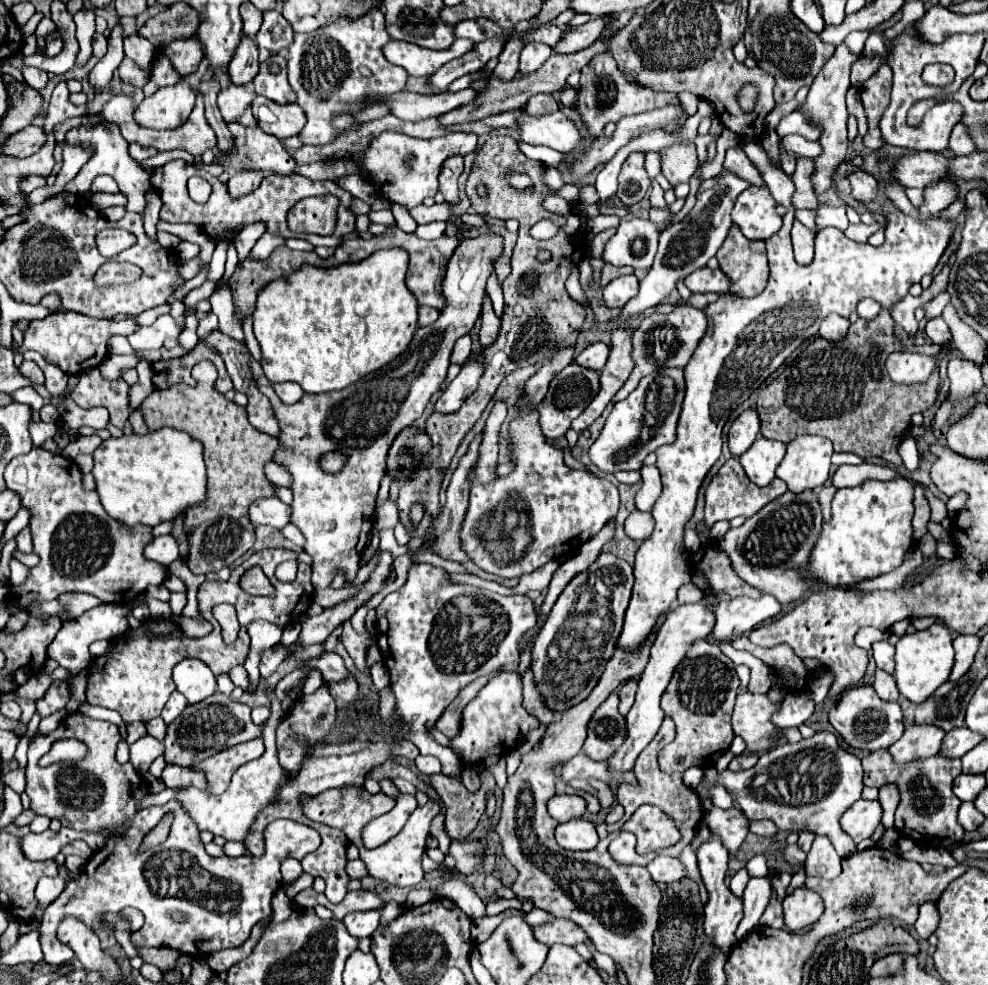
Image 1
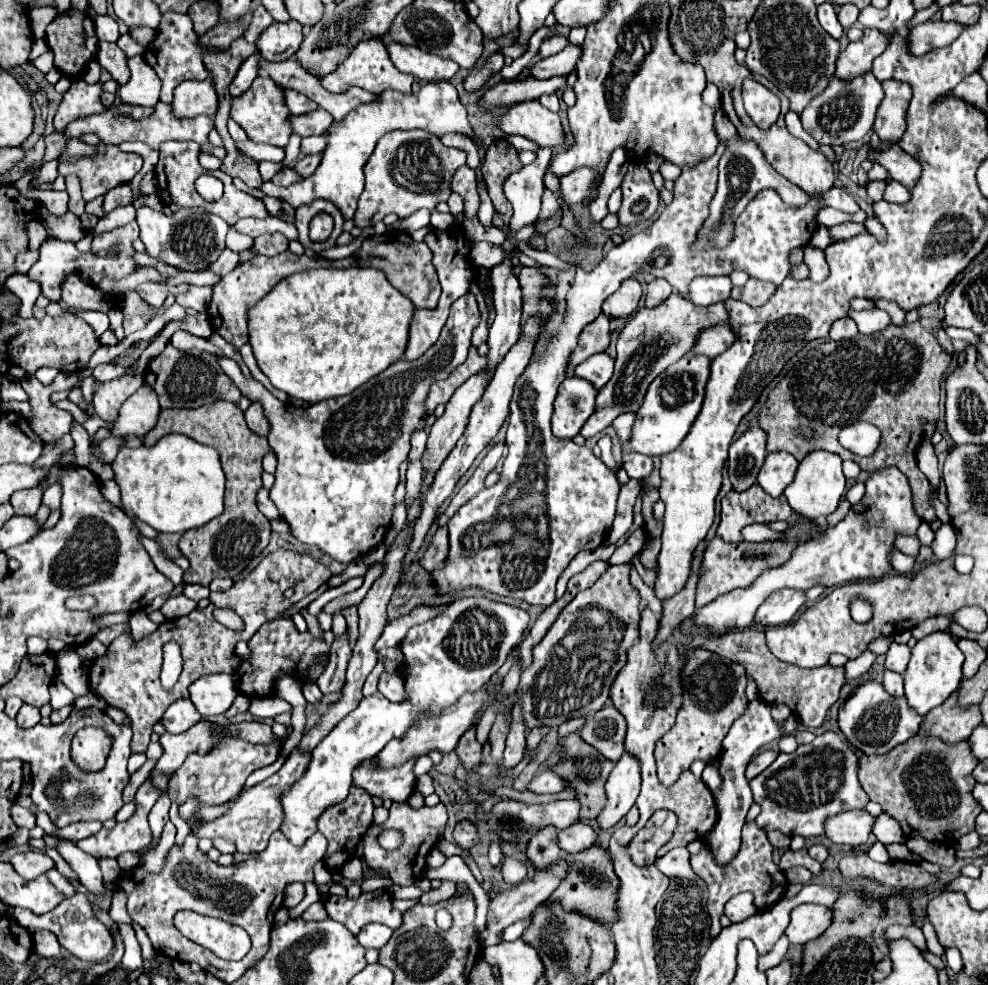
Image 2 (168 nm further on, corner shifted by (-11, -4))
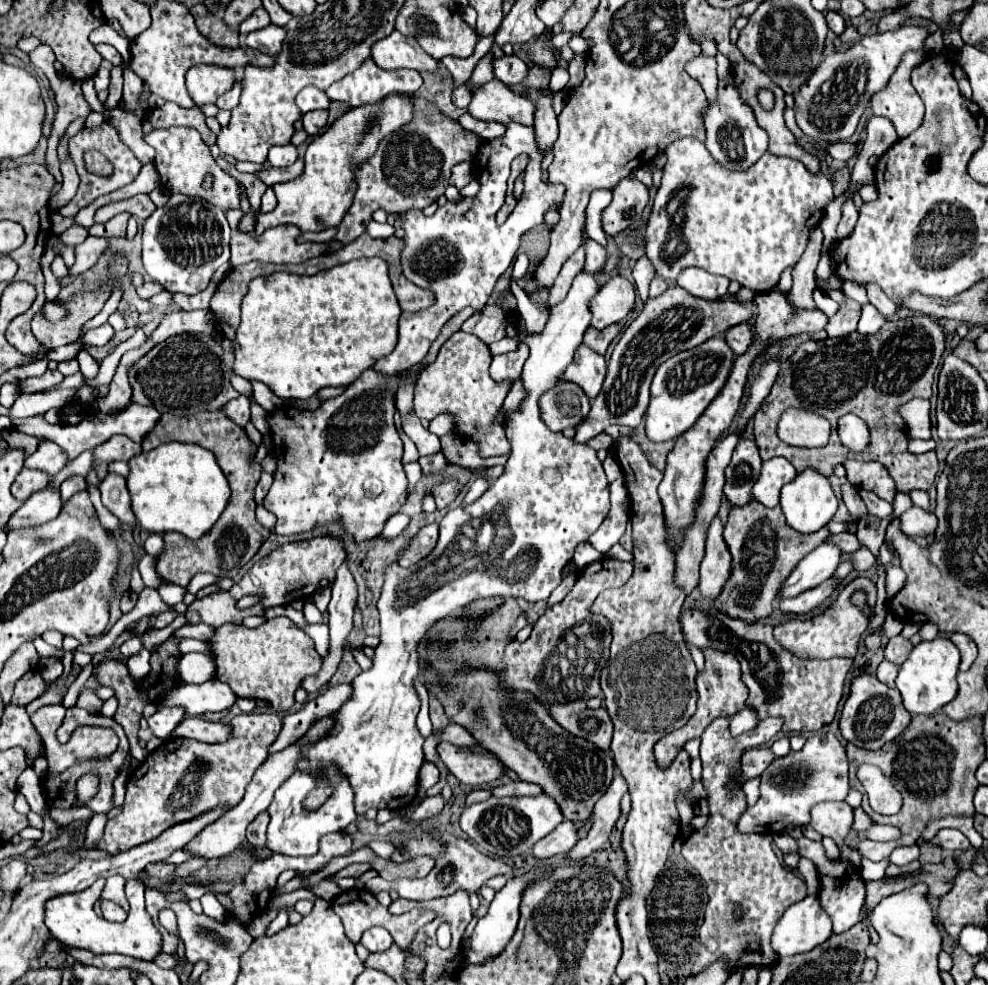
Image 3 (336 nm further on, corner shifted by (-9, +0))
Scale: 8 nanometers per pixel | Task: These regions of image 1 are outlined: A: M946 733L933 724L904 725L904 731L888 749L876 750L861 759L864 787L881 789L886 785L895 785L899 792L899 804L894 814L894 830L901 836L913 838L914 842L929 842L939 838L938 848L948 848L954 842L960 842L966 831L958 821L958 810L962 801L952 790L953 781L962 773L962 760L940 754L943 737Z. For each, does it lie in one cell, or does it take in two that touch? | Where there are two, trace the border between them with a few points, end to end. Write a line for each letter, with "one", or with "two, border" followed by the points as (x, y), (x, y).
A: two, border (888, 749), (890, 755), (898, 763), (905, 763), (913, 759), (939, 753)

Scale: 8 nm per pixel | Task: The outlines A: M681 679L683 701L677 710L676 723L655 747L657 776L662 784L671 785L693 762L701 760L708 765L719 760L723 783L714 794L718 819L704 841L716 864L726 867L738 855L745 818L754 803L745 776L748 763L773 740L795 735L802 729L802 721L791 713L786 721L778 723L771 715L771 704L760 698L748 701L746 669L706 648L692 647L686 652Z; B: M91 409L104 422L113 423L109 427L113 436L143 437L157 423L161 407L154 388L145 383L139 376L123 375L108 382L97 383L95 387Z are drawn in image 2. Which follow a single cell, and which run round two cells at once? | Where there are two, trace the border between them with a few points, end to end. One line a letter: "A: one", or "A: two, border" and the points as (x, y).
A: two, border (749, 701), (745, 710), (725, 734), (719, 759)
B: two, border (143, 381), (119, 408), (116, 421), (113, 423)

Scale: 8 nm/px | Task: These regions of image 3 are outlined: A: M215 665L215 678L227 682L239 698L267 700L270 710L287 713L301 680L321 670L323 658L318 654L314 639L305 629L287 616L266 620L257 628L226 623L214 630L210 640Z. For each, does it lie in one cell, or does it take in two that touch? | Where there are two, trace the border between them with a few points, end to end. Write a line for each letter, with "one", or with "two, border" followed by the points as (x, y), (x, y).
A: one

